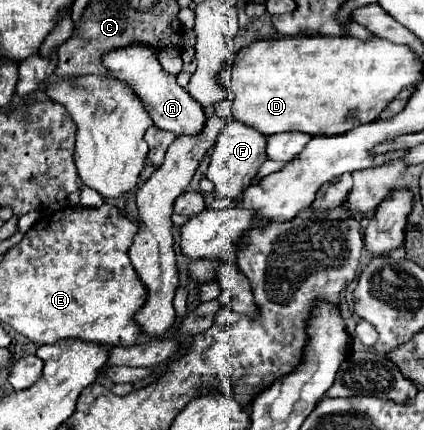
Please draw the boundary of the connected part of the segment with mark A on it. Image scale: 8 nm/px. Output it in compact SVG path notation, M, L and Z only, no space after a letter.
M131 45L131 47L125 47L125 49L111 51L109 57L107 55L103 57L103 63L113 73L115 79L127 81L135 89L135 93L143 99L145 107L149 109L155 127L159 127L163 131L171 131L177 137L201 133L201 129L207 121L205 111L183 87L177 85L173 75L167 75L161 69L161 63L157 61L157 53L153 49L149 49L145 45Z

